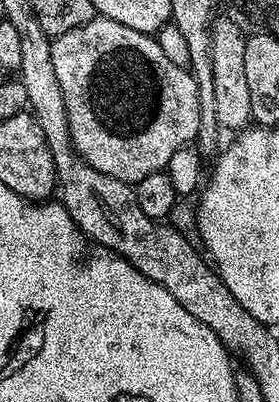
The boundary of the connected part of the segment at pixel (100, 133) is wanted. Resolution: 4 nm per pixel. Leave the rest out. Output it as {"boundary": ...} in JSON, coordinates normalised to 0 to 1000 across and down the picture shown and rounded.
{"boundary":[[[344,40],[319,60],[290,60],[290,70],[262,70],[262,80],[233,80],[194,97],[183,149],[219,239],[233,244],[269,373],[312,410],[348,418],[348,428],[480,458],[520,448],[520,438],[595,425],[620,378],[710,346],[706,199],[692,199],[674,167],[620,159],[620,149],[595,144],[566,92],[477,80],[477,70],[419,60],[419,50]]]}

